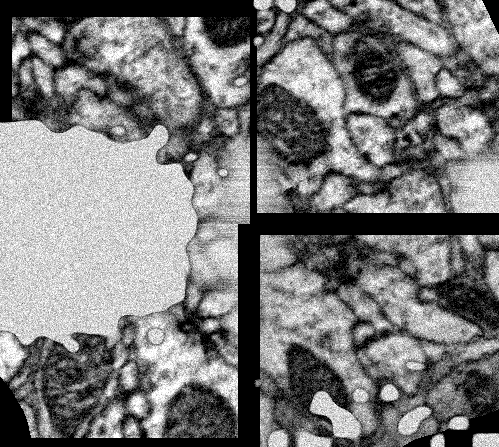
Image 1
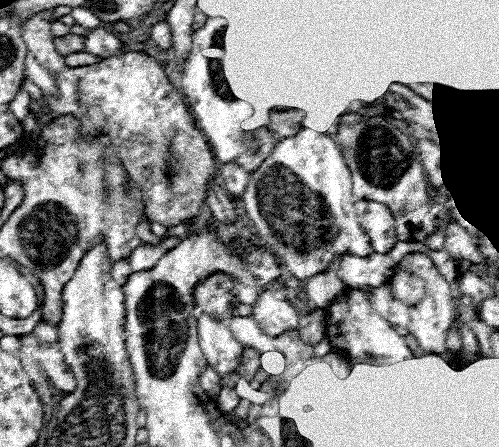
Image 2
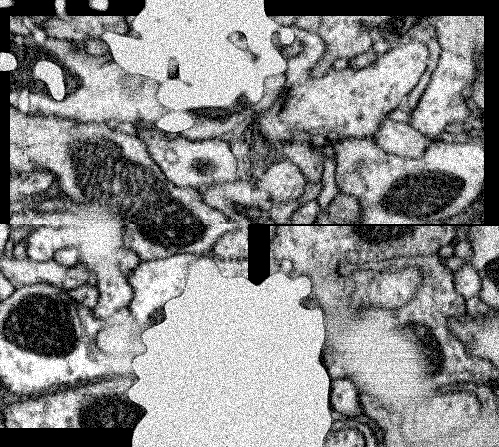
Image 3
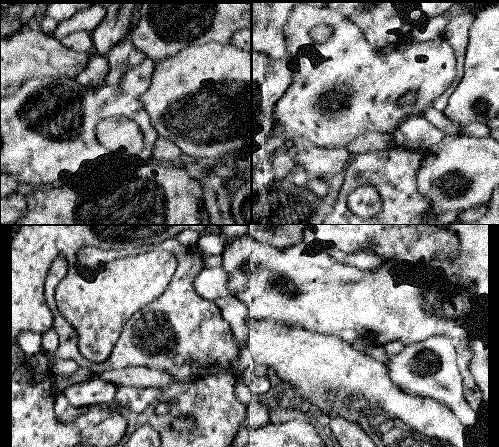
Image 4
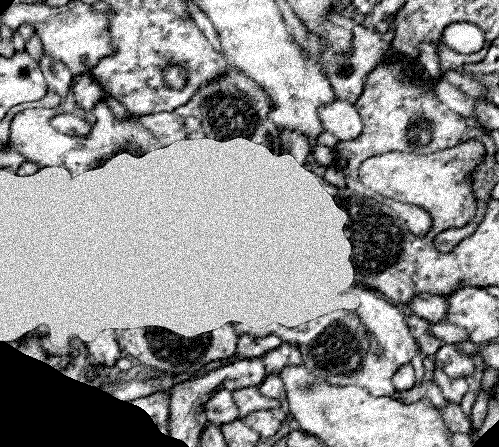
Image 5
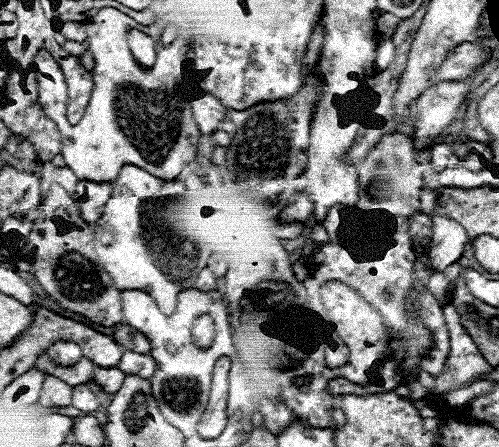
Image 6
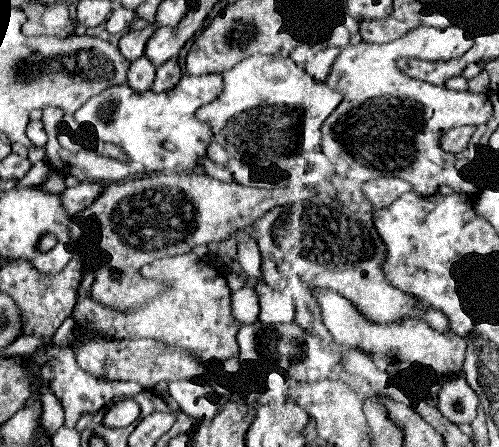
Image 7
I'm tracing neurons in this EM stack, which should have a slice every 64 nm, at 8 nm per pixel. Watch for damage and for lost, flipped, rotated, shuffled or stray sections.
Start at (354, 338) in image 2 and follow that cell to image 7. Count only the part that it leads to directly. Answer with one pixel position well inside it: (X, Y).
(388, 125)

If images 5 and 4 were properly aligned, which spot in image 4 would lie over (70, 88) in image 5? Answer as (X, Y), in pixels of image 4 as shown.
(434, 126)

